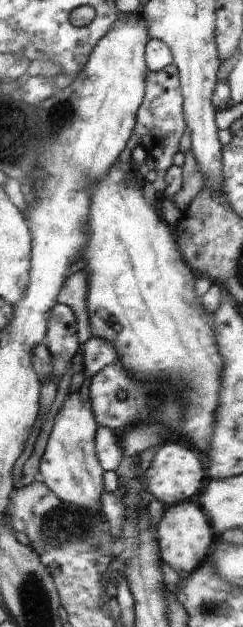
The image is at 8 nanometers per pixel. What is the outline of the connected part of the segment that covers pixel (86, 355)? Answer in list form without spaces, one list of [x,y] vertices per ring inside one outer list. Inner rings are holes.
[[[93,336],[81,344],[81,354],[83,355],[81,368],[85,380],[95,376],[118,359],[117,350],[111,344]]]

